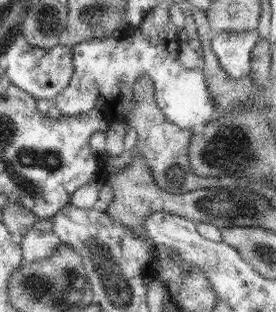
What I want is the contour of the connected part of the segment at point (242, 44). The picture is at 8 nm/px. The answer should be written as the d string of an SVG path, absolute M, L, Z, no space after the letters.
M256 29L213 34L211 56L220 62L220 67L228 73L228 76L232 78L248 76L251 71L252 49L259 37Z

